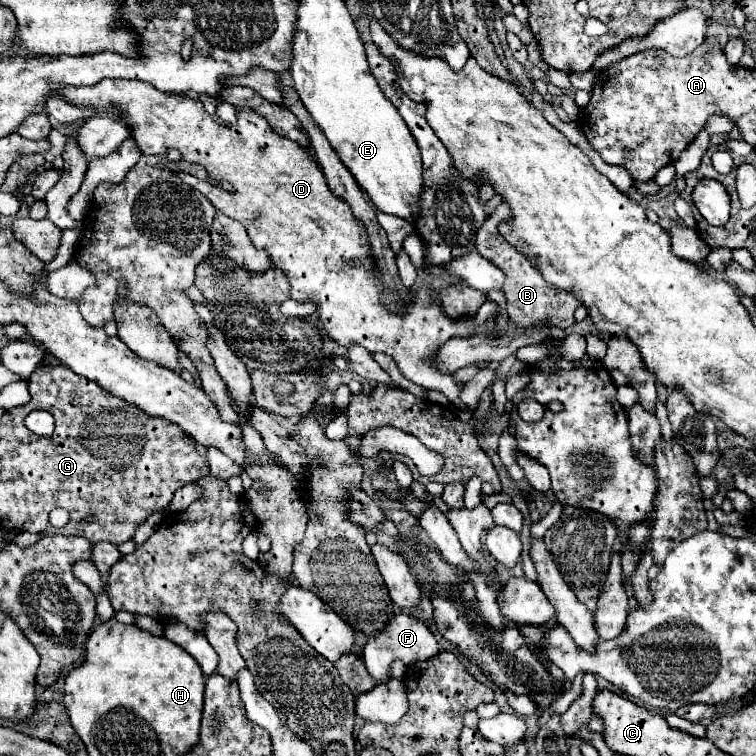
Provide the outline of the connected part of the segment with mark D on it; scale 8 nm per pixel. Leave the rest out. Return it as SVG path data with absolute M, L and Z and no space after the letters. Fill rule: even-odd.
M105 79L93 87L65 87L61 91L61 97L73 103L75 107L93 107L93 109L117 109L121 113L121 119L129 123L129 129L133 129L133 139L141 147L141 153L145 155L165 155L169 149L177 149L181 153L181 161L197 163L205 167L209 179L197 179L195 175L187 171L177 171L177 175L191 185L193 189L201 191L211 205L231 217L237 219L249 233L253 245L257 249L263 249L269 253L273 265L281 269L289 281L291 287L291 299L295 301L315 301L317 305L317 317L323 327L323 331L333 337L339 345L349 347L353 343L363 345L369 353L387 353L395 359L397 367L401 373L413 381L423 385L429 391L439 391L443 393L457 409L465 411L469 409L461 399L459 393L463 389L463 383L455 381L453 373L443 373L435 367L435 355L437 349L445 345L451 337L469 337L475 333L475 327L485 323L493 313L497 313L497 303L485 301L483 307L467 317L467 319L451 319L445 315L441 305L433 303L423 303L431 297L429 287L419 287L411 289L411 303L405 305L403 313L393 313L381 303L381 295L385 293L383 283L379 281L377 265L371 253L371 243L369 243L369 233L365 231L365 225L355 219L351 213L351 207L345 199L333 195L329 191L329 185L325 183L325 175L319 167L319 163L313 159L311 151L307 147L301 147L297 141L285 139L277 135L265 117L261 117L257 111L251 107L241 107L239 115L241 121L237 125L219 125L211 121L211 117L205 113L203 103L197 99L189 99L185 95L175 95L175 93L163 93L149 83L143 81L117 81L117 79ZM213 181L227 181L233 185L233 191L221 189L213 185Z

